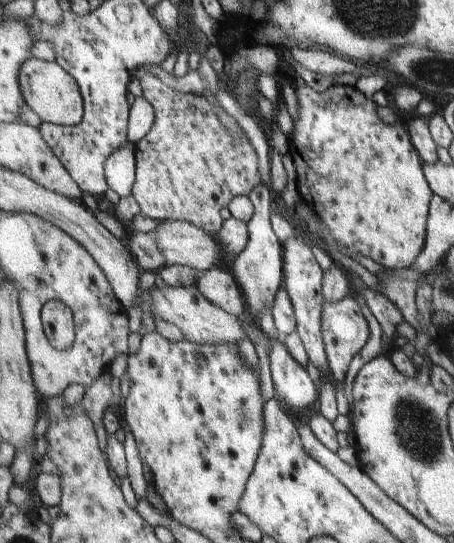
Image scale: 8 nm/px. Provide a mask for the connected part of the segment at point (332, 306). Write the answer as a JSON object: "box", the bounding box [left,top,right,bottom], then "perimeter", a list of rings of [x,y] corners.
{"box":[322,294,370,386],"perimeter":[[[350,294],[336,303],[323,304],[322,313],[322,331],[325,342],[325,349],[328,355],[330,369],[332,369],[332,377],[342,386],[345,381],[346,373],[350,369],[352,359],[362,351],[362,347],[368,343],[370,339],[370,327],[368,321],[362,313],[360,303]]]}

